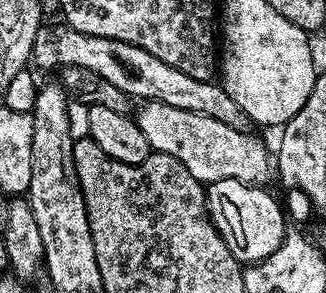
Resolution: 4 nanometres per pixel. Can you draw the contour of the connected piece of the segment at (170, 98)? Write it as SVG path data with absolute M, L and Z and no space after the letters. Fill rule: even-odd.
M58 22L52 28L40 27L37 38L34 40L32 52L32 65L36 68L62 69L64 66L93 70L109 86L117 86L126 96L138 98L146 102L156 100L169 106L177 106L177 110L189 110L197 114L205 114L209 118L217 118L233 126L239 132L248 131L249 121L247 116L229 98L229 94L218 83L211 80L198 80L149 54L141 46L126 44L120 40L101 38L93 34L85 34L81 30L72 28L70 23Z

